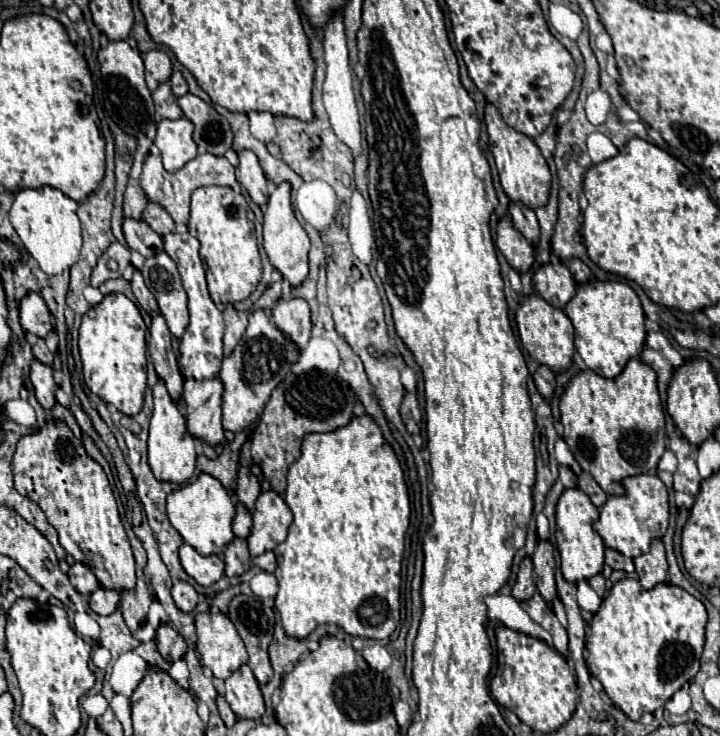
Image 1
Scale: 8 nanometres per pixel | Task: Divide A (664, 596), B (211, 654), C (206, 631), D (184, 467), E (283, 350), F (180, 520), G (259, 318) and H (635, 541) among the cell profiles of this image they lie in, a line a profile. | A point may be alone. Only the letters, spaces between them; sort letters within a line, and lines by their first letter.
A
B C
D
E G
F
H

